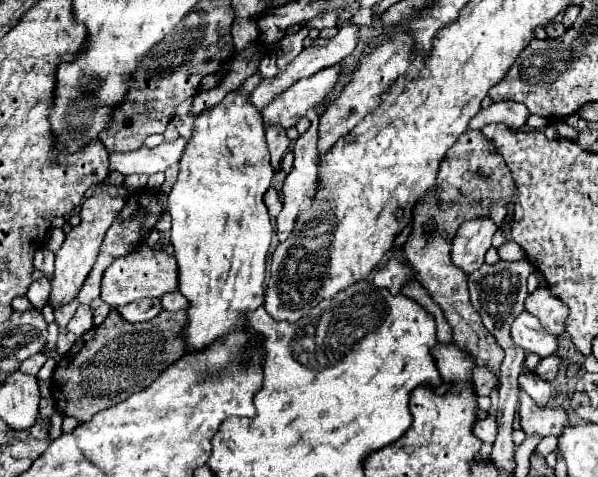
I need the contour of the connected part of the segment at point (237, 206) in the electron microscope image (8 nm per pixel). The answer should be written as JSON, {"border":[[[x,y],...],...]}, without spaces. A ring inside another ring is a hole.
{"border":[[[230,92],[220,104],[196,118],[188,148],[180,160],[178,180],[170,190],[168,210],[172,216],[170,240],[178,264],[178,292],[188,300],[186,326],[182,328],[182,340],[188,352],[202,352],[232,332],[246,332],[252,342],[264,346],[264,336],[246,326],[244,320],[248,312],[264,304],[264,268],[272,240],[272,224],[262,196],[270,188],[272,176],[262,116],[260,110],[248,102],[248,96]]]}

